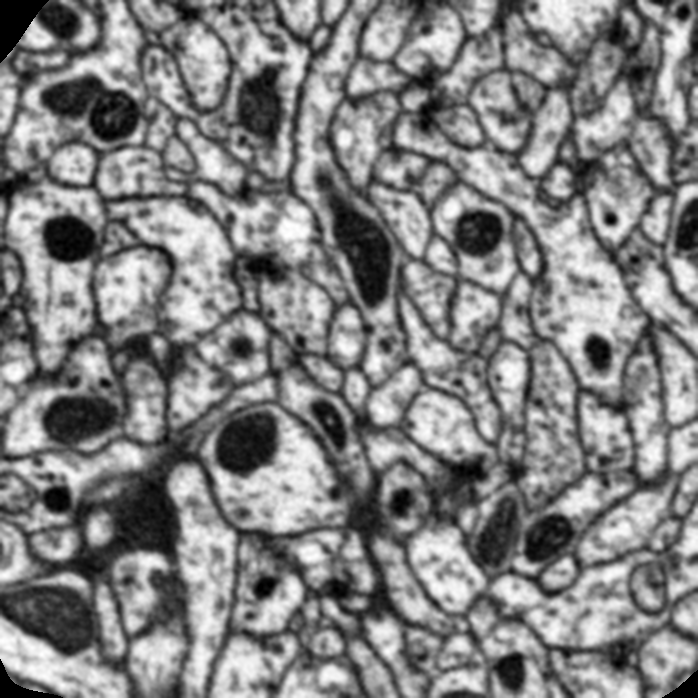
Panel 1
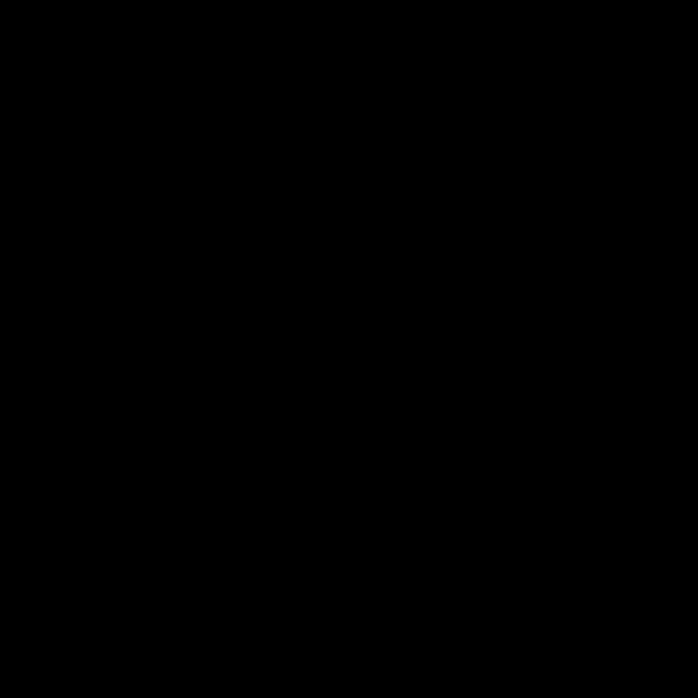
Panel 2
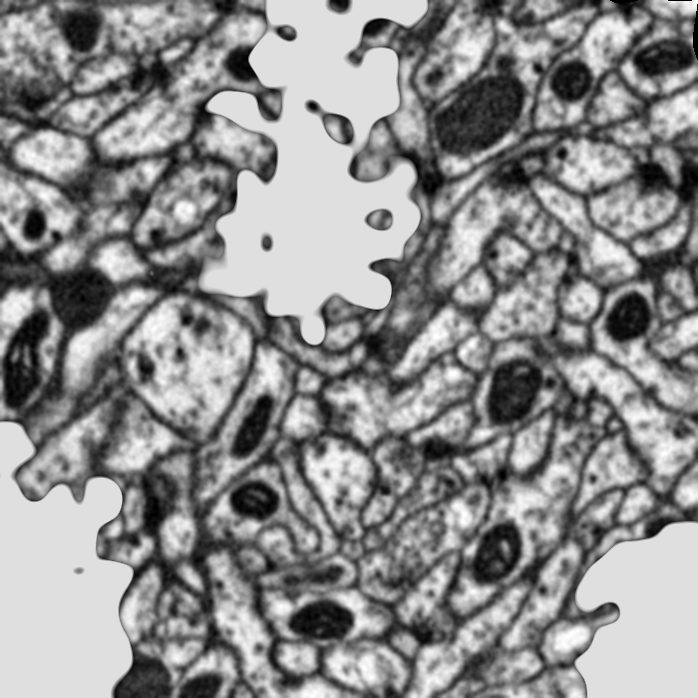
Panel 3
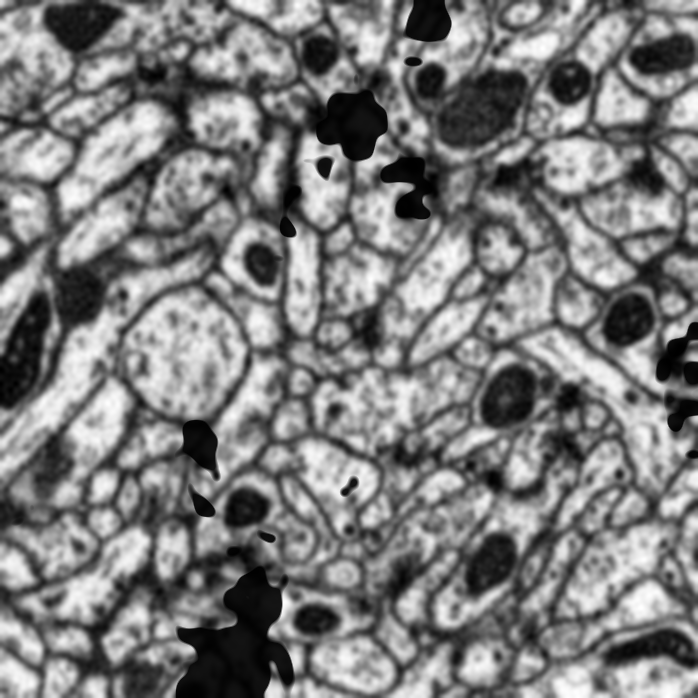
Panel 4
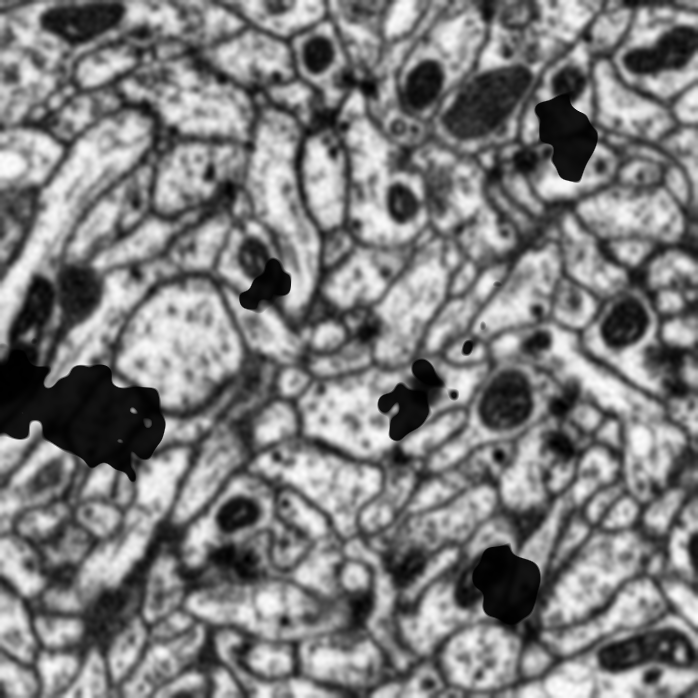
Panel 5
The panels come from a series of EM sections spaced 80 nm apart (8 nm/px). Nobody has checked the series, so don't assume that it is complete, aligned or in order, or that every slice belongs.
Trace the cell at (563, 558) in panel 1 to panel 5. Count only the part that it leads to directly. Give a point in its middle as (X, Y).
(272, 660)

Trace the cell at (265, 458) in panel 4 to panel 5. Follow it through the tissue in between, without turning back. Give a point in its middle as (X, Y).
(343, 487)

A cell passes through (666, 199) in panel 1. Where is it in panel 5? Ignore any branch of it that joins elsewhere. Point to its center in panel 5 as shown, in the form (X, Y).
(623, 514)

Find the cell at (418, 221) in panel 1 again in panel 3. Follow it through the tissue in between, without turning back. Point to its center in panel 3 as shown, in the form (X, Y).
(476, 292)

